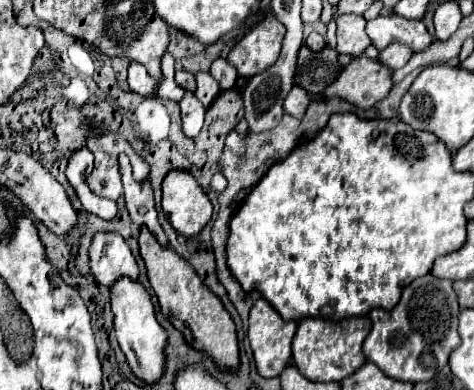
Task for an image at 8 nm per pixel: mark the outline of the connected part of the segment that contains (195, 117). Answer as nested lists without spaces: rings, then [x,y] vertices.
[[[186,92],[184,98],[180,100],[180,108],[182,108],[182,124],[184,124],[184,134],[194,138],[202,124],[204,124],[204,116],[206,116],[206,106],[202,106],[202,102],[194,96],[194,92]]]

